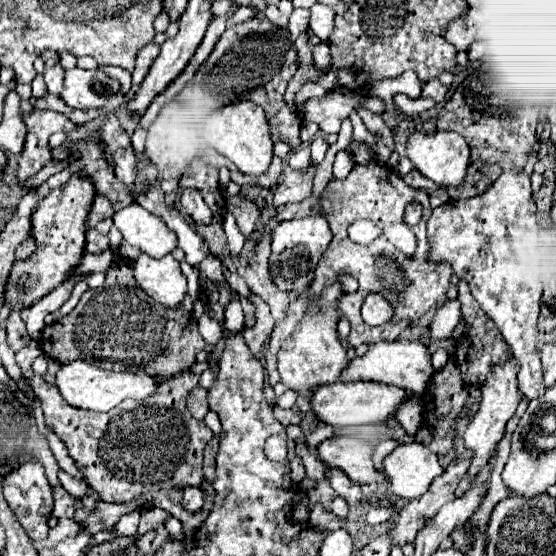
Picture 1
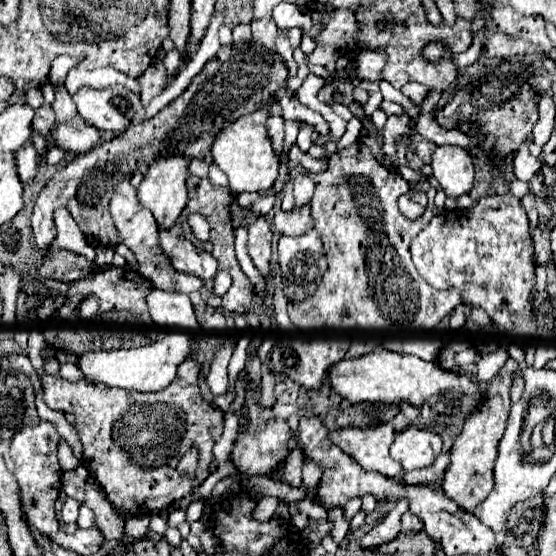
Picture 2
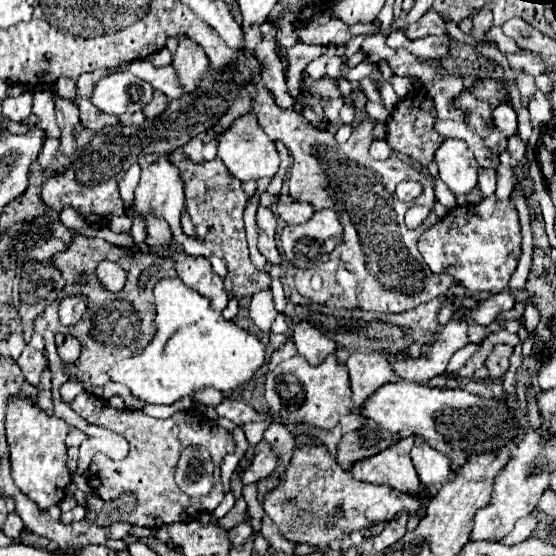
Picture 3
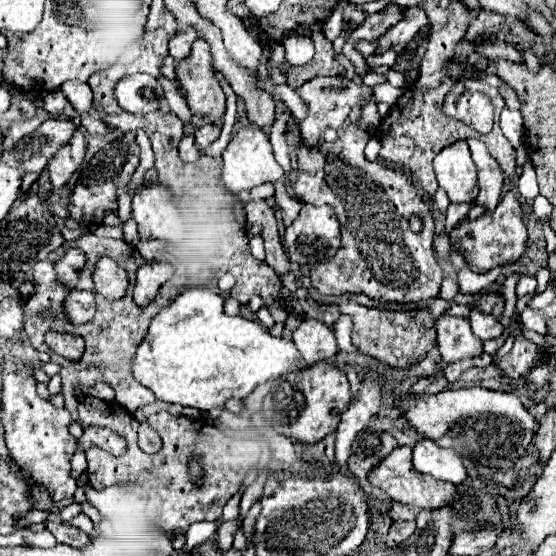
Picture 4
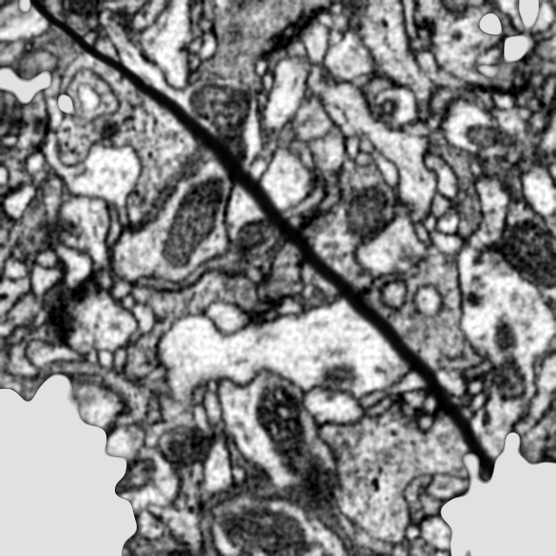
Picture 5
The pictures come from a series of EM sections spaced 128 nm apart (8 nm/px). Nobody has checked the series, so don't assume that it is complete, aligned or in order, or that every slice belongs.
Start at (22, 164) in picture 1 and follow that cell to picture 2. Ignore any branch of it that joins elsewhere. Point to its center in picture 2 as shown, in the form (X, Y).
(78, 135)

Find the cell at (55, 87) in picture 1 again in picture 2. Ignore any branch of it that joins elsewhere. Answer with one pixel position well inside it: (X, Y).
(64, 108)

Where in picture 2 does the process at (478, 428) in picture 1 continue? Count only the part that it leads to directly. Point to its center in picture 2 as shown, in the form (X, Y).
(469, 479)

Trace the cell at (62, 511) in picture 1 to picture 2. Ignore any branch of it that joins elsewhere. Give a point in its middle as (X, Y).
(70, 513)

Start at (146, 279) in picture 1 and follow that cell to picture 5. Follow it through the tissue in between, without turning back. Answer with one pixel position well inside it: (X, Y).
(359, 343)

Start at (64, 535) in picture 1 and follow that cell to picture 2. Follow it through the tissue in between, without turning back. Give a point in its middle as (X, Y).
(86, 520)

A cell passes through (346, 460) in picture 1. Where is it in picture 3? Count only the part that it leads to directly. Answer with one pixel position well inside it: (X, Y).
(394, 467)

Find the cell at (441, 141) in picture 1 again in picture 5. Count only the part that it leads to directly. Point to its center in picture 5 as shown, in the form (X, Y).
(108, 173)

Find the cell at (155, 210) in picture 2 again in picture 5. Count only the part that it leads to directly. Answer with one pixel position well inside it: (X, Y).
(396, 250)

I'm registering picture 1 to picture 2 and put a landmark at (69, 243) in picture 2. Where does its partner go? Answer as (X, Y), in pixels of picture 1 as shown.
(69, 217)

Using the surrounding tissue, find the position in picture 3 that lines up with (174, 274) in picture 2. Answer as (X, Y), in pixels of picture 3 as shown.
(174, 252)

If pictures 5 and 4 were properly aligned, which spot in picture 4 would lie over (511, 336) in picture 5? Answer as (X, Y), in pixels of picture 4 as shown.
(34, 327)

